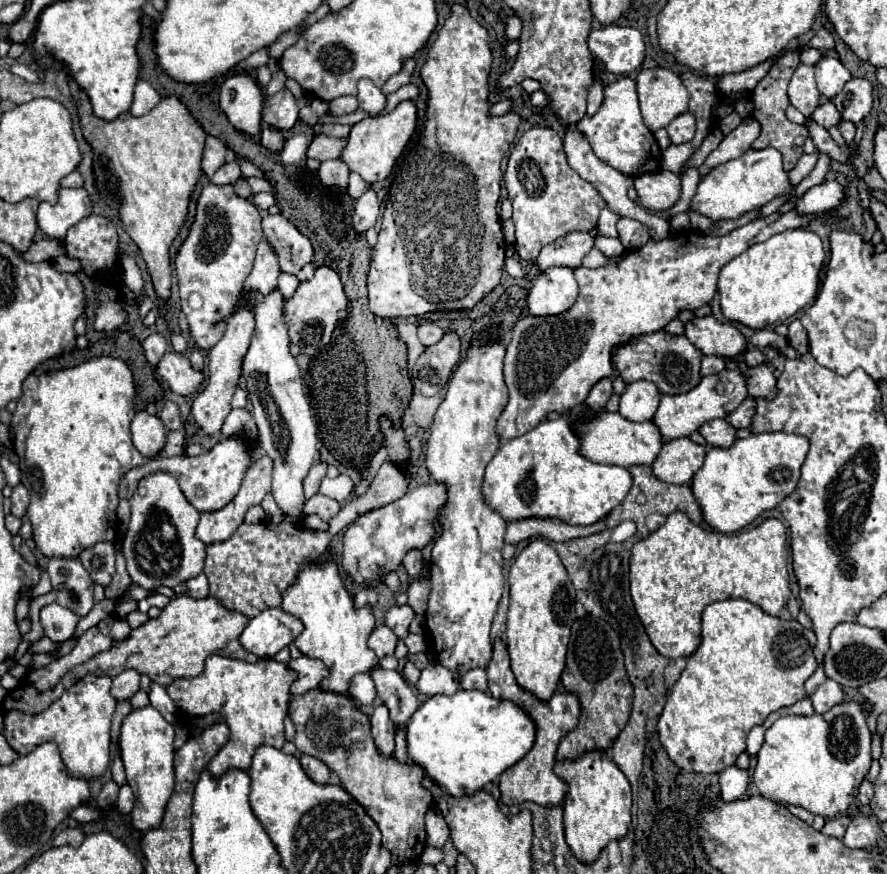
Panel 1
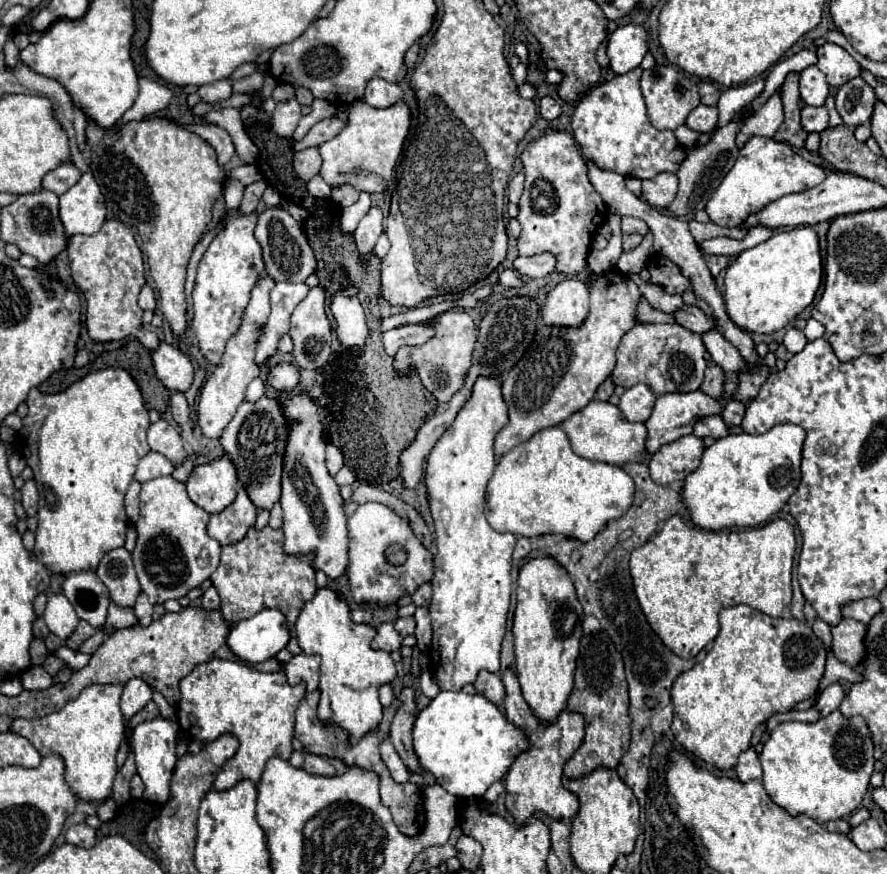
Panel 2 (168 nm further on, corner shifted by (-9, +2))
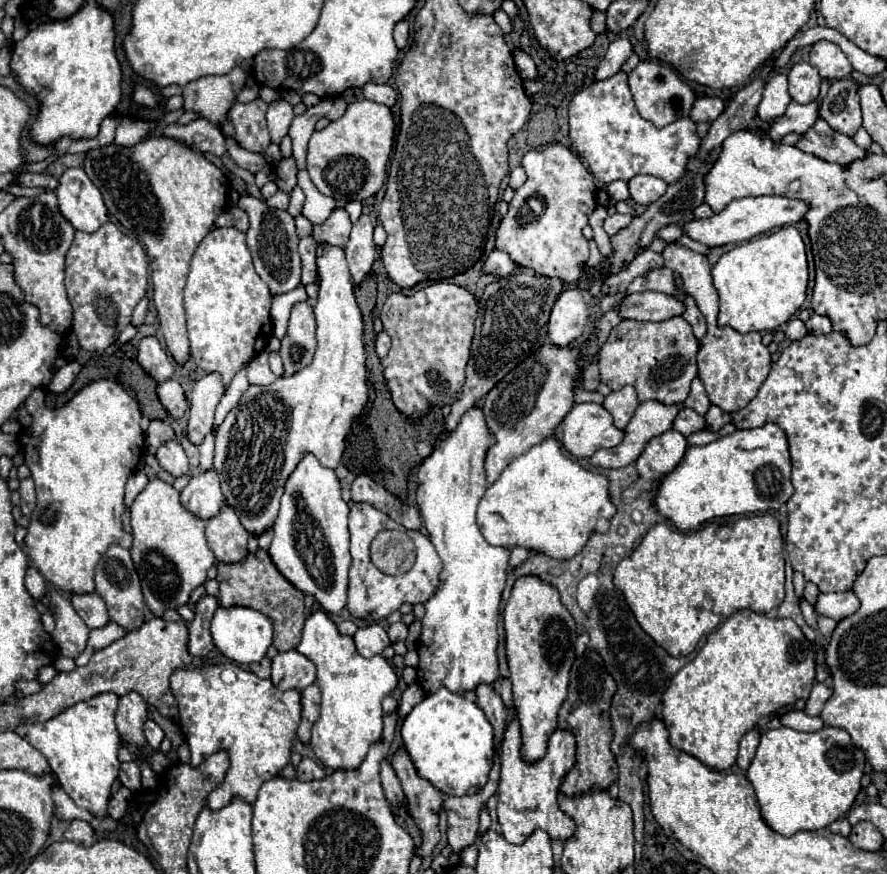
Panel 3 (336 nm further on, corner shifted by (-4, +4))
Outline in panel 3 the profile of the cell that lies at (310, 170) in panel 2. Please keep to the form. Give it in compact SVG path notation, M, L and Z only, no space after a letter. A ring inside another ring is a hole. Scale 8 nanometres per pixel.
M292 156L282 158L280 164L278 164L278 172L276 172L278 188L282 188L286 192L292 192L296 182L298 182L298 164L296 164L296 160Z

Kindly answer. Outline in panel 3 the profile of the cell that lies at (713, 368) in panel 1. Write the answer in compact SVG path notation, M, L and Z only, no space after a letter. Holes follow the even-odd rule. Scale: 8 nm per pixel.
M694 378L694 380L692 380L692 390L690 390L688 398L684 400L684 406L696 410L696 412L702 414L702 416L708 412L708 408L710 408L710 398L708 398L708 394L706 394L704 384L702 384L700 378Z

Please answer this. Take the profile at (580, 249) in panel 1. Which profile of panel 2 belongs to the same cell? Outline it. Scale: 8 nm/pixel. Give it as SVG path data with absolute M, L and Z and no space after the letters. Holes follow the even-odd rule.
M551 254L517 256L513 260L513 268L527 278L543 278L555 270L555 258Z

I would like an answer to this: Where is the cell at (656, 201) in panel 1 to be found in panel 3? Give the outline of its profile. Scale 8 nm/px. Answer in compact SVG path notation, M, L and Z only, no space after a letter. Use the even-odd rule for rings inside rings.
M634 176L628 182L628 186L630 186L630 196L634 198L634 202L644 206L656 202L668 188L668 184L656 176Z

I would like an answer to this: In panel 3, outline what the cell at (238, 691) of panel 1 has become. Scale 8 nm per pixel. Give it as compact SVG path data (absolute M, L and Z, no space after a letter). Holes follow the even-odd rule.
M212 664L200 666L192 670L176 670L170 678L172 694L178 702L180 710L180 728L192 752L192 766L202 764L210 754L218 750L226 750L230 756L230 768L226 772L224 782L208 794L208 806L212 810L220 810L226 806L234 796L240 796L246 802L256 800L256 792L264 780L280 774L280 770L290 762L292 740L296 736L296 728L300 722L302 702L298 690L280 690L272 684L270 678L258 678L254 672L242 670L230 664Z

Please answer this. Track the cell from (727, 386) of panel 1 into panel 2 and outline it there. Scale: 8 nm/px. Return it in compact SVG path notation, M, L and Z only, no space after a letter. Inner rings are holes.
M727 376L725 380L725 388L723 388L723 398L721 400L713 400L707 394L703 394L701 390L697 392L689 392L689 394L663 394L657 398L651 416L645 420L647 426L647 440L645 440L645 452L647 454L655 454L663 444L675 442L681 436L691 434L693 424L703 418L703 416L711 416L711 414L721 414L725 402L731 400L733 392L737 388L737 378L735 376Z

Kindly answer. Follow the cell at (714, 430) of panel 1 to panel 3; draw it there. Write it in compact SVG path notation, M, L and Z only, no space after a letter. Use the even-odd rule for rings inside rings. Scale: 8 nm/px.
M682 408L680 414L674 420L674 430L682 432L684 436L690 436L690 434L694 434L698 430L704 430L704 428L706 428L706 418L692 412L690 408Z

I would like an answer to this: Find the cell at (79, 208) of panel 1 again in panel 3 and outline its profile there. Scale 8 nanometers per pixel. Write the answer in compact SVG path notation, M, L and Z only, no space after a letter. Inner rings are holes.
M68 168L62 174L56 196L62 216L76 230L96 232L104 222L108 222L102 194L82 168Z

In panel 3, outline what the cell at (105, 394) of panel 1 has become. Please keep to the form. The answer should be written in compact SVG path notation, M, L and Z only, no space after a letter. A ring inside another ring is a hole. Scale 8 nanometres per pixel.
M100 378L84 386L72 400L62 408L48 408L44 404L42 388L36 388L24 402L24 408L32 416L32 424L26 428L28 434L20 434L22 456L28 464L36 482L38 504L30 516L26 552L32 566L52 582L54 586L68 592L92 592L94 590L94 568L108 546L118 544L122 548L132 546L132 536L122 528L124 486L128 476L136 470L140 456L144 454L144 432L140 428L140 406L138 402L116 382ZM34 448L38 450L40 464L34 464Z

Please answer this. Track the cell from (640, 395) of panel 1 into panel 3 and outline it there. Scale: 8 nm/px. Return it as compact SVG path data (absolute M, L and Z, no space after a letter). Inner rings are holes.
M624 386L618 392L612 392L604 400L604 408L614 416L614 424L618 428L626 428L638 408L638 394L632 386Z

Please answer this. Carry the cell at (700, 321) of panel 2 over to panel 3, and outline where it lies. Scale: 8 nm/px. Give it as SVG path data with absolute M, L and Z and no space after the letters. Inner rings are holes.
M642 292L642 294L630 294L620 306L622 318L632 320L652 320L662 322L674 316L682 316L686 310L684 302L676 296L660 294L660 292Z

